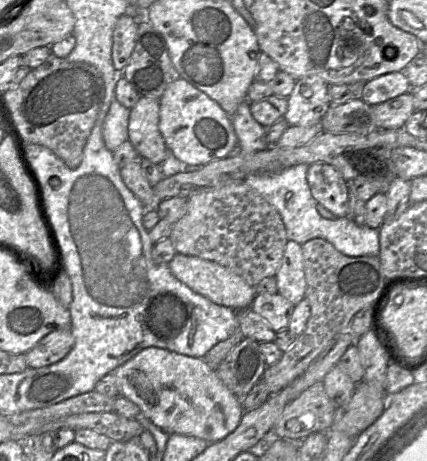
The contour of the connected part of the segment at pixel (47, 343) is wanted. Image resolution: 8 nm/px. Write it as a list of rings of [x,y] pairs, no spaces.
[[[57,329],[45,335],[25,353],[29,368],[40,368],[63,359],[74,345],[71,329]]]

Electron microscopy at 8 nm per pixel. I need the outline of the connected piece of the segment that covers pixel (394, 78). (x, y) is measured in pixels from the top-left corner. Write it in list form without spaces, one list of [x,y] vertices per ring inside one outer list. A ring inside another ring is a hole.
[[[392,72],[366,82],[361,100],[369,105],[376,105],[411,90],[411,85],[403,72]]]

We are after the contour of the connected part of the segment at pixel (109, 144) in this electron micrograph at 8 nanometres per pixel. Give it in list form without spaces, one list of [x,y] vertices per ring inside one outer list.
[[[113,100],[105,117],[102,134],[106,147],[110,151],[116,150],[123,142],[129,140],[128,123],[129,108]]]

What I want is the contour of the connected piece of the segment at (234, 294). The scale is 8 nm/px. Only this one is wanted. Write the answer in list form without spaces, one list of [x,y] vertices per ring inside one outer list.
[[[176,253],[168,263],[172,274],[195,292],[234,310],[249,308],[257,294],[244,278],[215,262]]]

